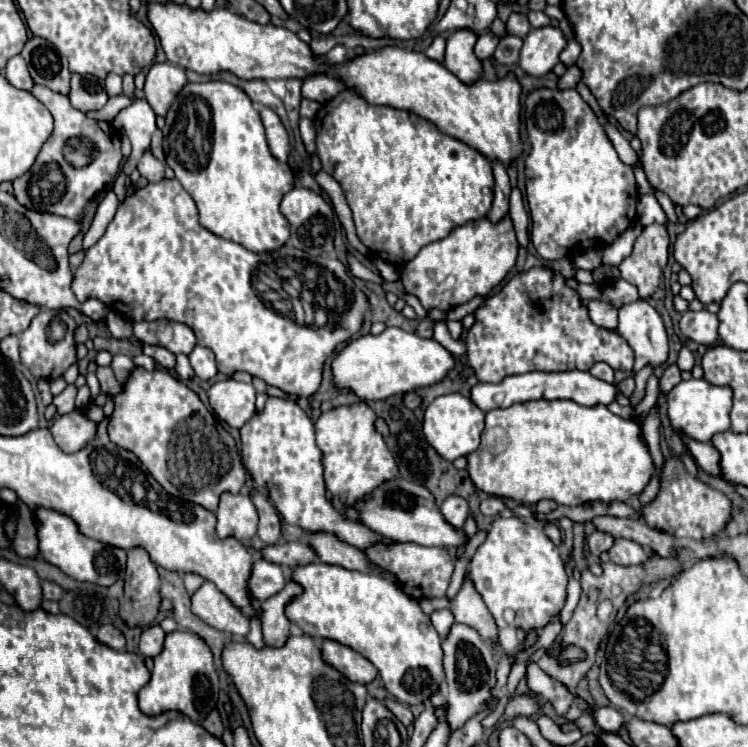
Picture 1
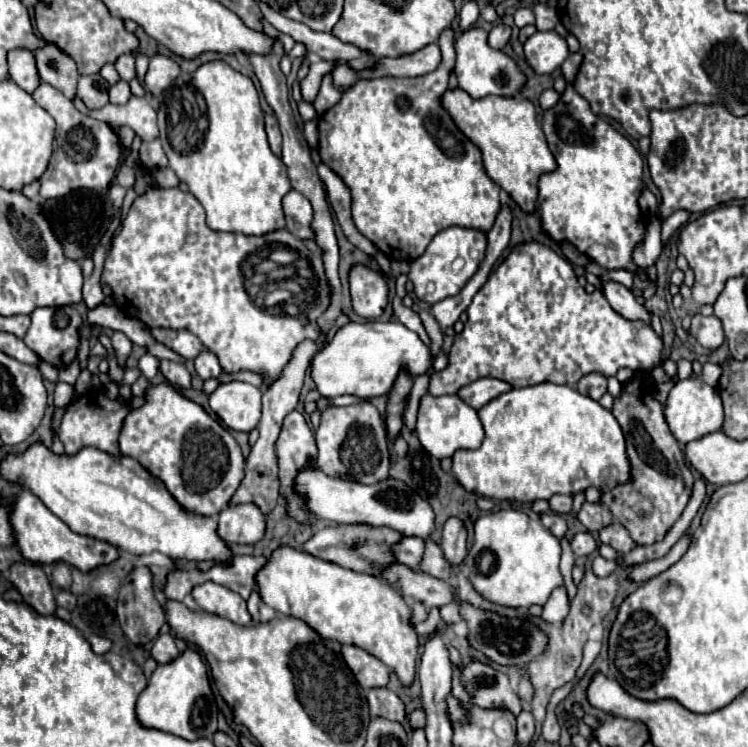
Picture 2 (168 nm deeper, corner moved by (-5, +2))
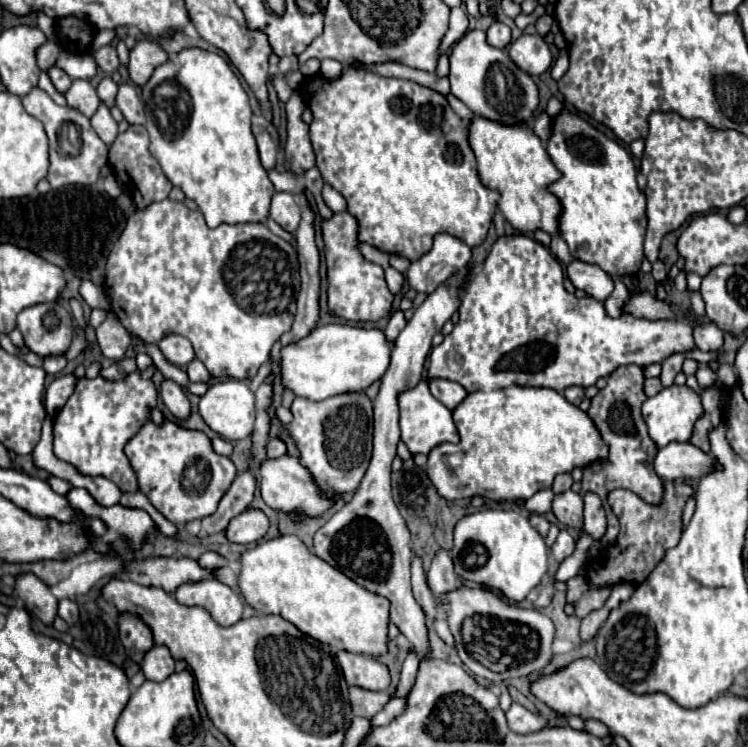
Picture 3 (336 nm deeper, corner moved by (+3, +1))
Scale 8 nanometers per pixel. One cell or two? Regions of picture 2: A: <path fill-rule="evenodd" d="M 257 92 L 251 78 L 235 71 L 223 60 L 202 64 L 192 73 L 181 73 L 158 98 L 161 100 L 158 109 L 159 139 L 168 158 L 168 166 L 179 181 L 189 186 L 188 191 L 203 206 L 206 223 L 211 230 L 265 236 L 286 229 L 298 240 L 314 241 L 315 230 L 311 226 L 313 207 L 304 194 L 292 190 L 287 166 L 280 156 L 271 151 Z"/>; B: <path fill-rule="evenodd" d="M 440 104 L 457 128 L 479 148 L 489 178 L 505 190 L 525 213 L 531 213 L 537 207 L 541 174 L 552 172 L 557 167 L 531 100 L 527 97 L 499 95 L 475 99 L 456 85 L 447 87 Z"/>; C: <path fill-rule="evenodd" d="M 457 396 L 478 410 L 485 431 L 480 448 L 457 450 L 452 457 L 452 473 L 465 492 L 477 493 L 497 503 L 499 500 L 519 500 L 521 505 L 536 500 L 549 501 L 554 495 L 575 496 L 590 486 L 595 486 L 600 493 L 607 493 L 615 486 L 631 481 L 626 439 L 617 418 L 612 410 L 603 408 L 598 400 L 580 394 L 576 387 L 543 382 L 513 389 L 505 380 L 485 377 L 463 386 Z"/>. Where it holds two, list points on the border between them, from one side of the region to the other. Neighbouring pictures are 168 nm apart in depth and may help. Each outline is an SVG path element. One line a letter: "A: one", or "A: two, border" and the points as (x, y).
A: two, border (291, 188), (281, 200), (286, 228)
B: one
C: two, border (512, 389), (491, 399), (478, 411)

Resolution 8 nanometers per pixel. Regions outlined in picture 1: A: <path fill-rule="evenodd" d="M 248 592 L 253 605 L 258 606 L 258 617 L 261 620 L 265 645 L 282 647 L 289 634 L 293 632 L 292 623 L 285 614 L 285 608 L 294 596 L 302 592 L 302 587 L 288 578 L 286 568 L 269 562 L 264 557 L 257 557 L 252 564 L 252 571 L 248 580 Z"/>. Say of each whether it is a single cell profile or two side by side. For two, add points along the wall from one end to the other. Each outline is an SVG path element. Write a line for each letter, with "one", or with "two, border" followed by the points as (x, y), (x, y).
A: two, border (288, 578), (280, 591), (257, 605)

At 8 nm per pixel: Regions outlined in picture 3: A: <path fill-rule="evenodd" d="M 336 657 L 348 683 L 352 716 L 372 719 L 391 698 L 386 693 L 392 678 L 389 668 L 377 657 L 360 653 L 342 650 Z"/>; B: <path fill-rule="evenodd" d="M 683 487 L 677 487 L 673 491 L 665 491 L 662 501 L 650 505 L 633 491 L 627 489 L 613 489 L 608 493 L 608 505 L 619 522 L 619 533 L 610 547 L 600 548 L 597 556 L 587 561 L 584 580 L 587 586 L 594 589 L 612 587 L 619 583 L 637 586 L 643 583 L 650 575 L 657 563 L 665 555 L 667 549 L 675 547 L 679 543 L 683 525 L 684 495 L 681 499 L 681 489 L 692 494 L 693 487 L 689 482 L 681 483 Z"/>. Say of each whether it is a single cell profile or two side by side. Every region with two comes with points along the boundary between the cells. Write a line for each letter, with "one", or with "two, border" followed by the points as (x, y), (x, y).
A: two, border (348, 686), (356, 685), (369, 690), (382, 690), (385, 692)
B: one

